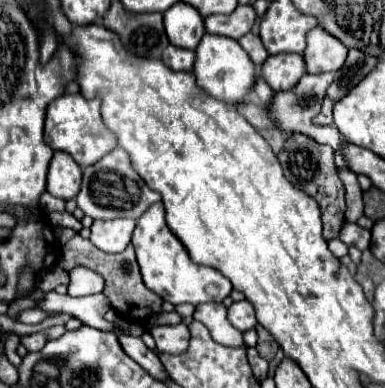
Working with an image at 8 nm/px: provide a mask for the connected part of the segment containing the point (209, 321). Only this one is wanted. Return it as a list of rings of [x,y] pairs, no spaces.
[[[217,302],[199,304],[195,310],[195,320],[203,322],[209,328],[215,342],[219,342],[223,346],[231,346],[231,348],[245,346],[243,332],[233,328],[227,320],[227,306],[225,304],[217,304]]]

